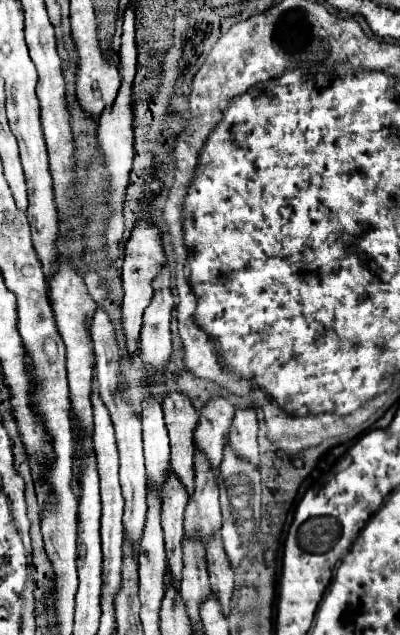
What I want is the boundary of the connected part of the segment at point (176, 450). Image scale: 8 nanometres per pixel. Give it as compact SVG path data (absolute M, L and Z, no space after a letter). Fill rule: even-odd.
M177 390L165 394L163 412L165 412L165 424L167 424L167 430L169 430L169 438L171 438L171 468L191 494L191 490L193 490L193 454L195 454L193 432L195 432L199 414L197 414L191 398L183 392L177 392Z

